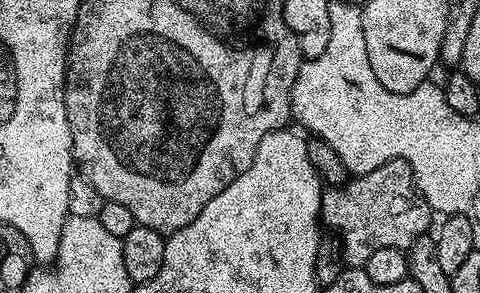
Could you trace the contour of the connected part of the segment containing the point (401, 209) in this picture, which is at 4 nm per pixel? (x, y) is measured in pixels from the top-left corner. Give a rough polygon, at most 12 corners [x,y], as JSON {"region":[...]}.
{"region":[[407,162],[324,189],[348,267],[406,251],[433,211]]}

